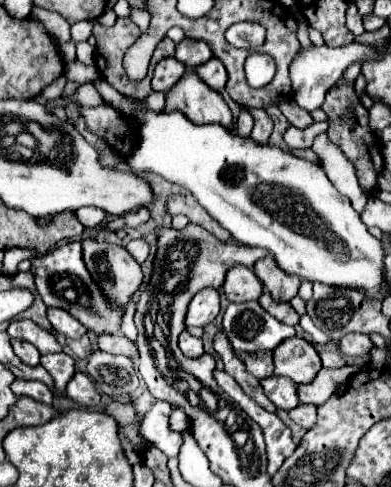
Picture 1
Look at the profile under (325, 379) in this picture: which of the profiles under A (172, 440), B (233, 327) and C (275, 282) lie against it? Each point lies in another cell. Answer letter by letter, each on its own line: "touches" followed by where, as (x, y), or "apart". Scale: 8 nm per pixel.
A: apart
B: apart
C: apart

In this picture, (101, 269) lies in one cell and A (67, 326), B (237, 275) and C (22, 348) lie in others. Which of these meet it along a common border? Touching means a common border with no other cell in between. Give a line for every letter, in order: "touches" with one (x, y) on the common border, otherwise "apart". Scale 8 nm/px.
A: apart
B: apart
C: apart

